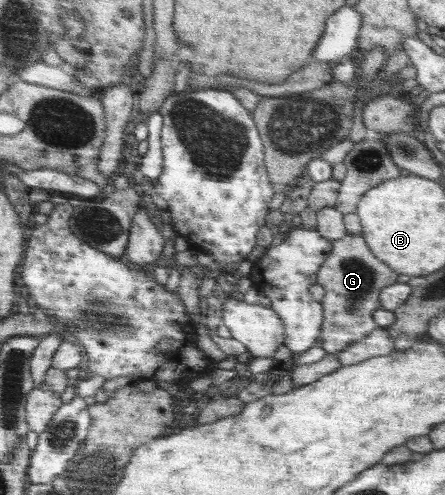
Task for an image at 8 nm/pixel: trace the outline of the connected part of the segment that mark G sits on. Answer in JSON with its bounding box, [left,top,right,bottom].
[316,234,399,354]

